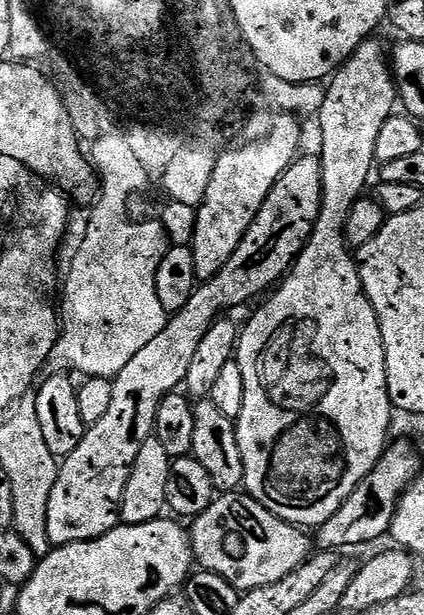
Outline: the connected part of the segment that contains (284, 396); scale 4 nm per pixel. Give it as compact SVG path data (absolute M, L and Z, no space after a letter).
M375 37L365 40L344 61L343 66L334 75L330 76L329 82L326 84L324 104L321 105L317 116L319 139L323 142L323 155L321 154L323 196L321 197L319 216L315 222L315 228L312 229L311 235L307 238L307 242L304 243L298 257L295 258L295 262L291 264L290 271L278 284L274 294L270 296L272 299L264 307L257 308L255 316L247 324L242 324L237 344L237 362L241 365L241 377L245 377L245 405L241 405L241 413L235 425L237 445L241 449L241 461L244 462L242 486L245 488L246 494L252 495L257 502L265 505L265 509L272 511L278 519L283 519L285 522L295 524L302 529L318 529L322 523L329 521L329 517L333 517L333 513L337 513L337 509L350 497L353 489L357 489L359 482L375 468L377 461L383 456L384 450L389 443L387 430L391 427L393 408L391 398L387 392L387 370L385 369L383 338L377 321L377 313L373 309L373 305L368 301L367 294L363 292L363 282L359 276L359 264L356 256L353 254L352 248L348 247L347 239L343 235L345 221L349 217L349 209L353 209L355 202L364 198L366 191L363 190L367 187L367 178L373 175L373 168L376 166L377 133L381 133L381 125L385 125L385 121L397 107L397 88L395 77L391 73L389 51L388 48L383 48L377 40L378 38Z

